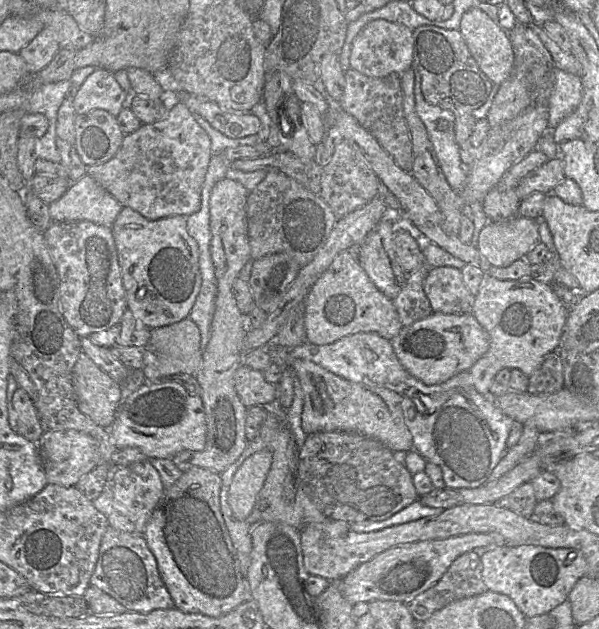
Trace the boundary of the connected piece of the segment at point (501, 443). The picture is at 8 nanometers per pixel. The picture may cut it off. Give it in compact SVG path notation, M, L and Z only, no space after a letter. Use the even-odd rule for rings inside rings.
M374 332L351 334L321 346L304 342L289 352L296 359L313 362L378 395L394 421L403 423L410 432L412 450L441 468L445 488L459 490L481 486L507 450L507 438L514 420L494 404L494 398L477 392L469 370L441 384L426 385L403 368L391 341ZM364 348L375 353L373 362L364 360L361 353Z

